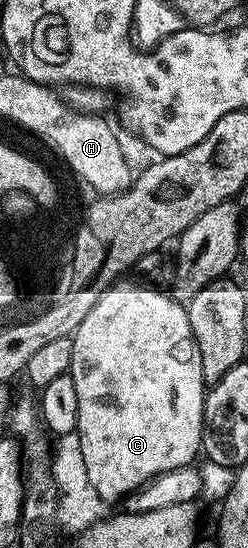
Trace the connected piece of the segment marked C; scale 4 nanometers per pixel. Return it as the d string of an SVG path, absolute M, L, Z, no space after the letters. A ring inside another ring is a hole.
M115 282L104 294L100 294L100 302L88 310L84 322L72 337L72 362L68 375L76 382L76 406L78 407L78 434L81 453L84 454L85 469L88 470L89 481L100 498L107 502L125 501L148 483L152 478L164 474L168 470L176 470L185 464L194 464L202 452L202 408L206 405L208 385L202 381L200 370L200 350L194 341L194 335L188 322L186 304L174 299L173 295L157 292L154 288L145 288L142 284L122 284Z

